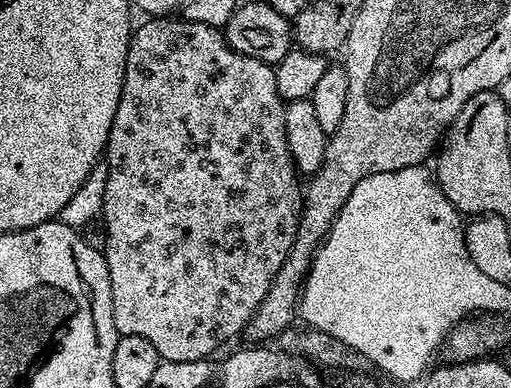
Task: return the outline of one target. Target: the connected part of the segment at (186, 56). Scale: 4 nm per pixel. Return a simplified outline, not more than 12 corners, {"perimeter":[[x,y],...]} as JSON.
{"perimeter":[[132,31],[104,161],[118,335],[203,360],[301,223],[270,63]]}

